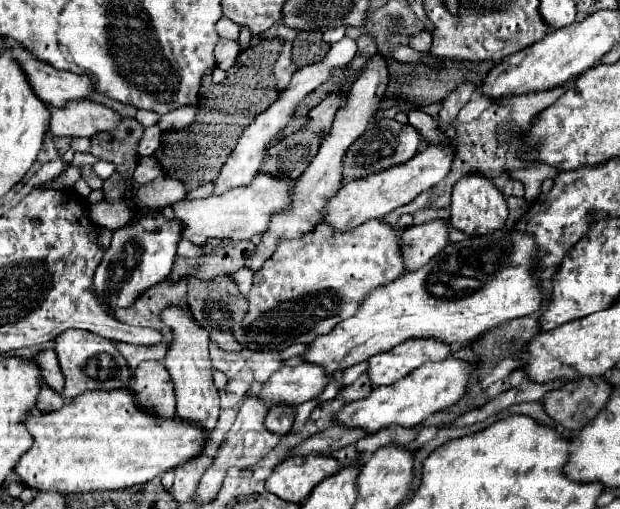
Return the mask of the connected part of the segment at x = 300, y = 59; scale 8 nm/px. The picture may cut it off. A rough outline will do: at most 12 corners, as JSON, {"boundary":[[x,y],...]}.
{"boundary":[[299,32],[293,44],[297,66],[317,62],[329,44],[321,34]]}

